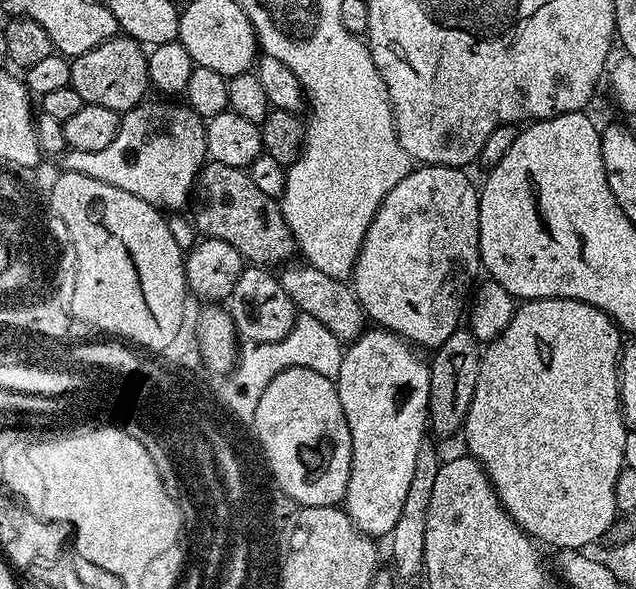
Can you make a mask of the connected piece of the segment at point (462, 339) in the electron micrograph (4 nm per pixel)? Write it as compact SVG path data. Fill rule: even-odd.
M467 327L456 329L440 348L431 353L430 367L430 398L428 399L428 418L430 428L440 436L452 436L461 431L464 419L470 410L470 402L474 398L474 386L478 386L478 370L482 355L481 341L470 333Z

